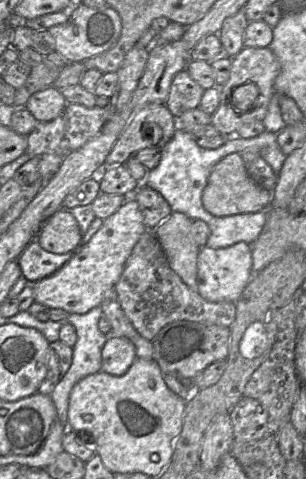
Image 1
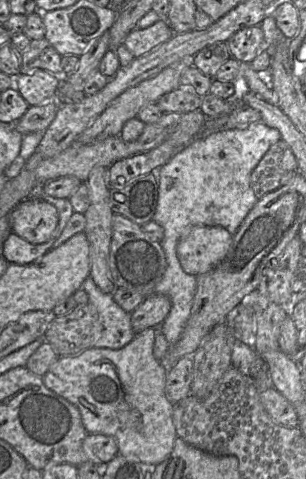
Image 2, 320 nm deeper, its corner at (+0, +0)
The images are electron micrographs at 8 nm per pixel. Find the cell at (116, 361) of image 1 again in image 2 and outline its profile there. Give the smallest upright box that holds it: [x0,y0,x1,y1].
[131,293,171,333]

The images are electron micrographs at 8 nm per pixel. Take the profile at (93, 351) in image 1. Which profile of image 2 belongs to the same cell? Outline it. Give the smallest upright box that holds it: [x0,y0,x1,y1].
[81,276,136,349]

